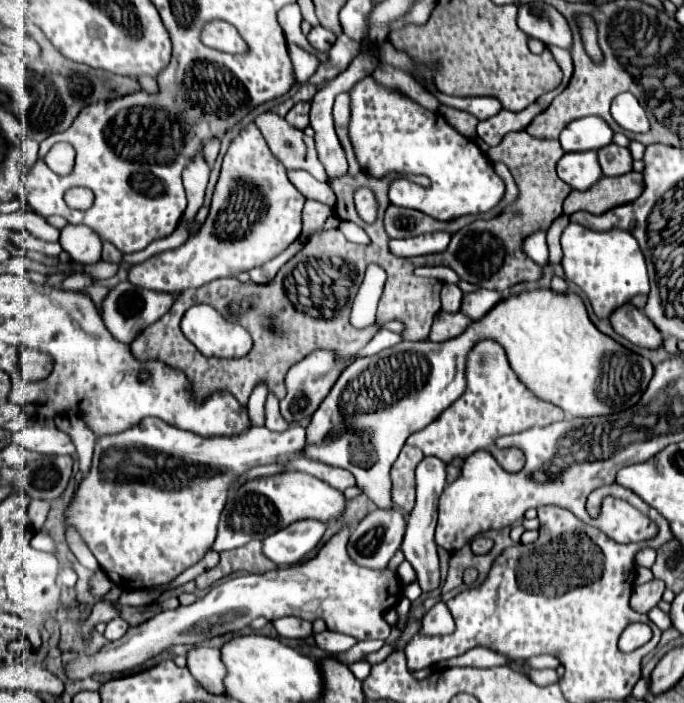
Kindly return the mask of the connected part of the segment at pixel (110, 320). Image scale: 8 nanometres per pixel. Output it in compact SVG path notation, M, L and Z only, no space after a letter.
M128 281L118 283L116 287L112 287L108 291L108 299L104 299L104 323L108 327L108 331L122 343L132 343L132 339L148 325L152 325L156 319L160 319L160 315L168 313L168 307L172 307L172 299L176 299L174 295L168 293L160 293L160 291L148 291L142 287L136 287Z

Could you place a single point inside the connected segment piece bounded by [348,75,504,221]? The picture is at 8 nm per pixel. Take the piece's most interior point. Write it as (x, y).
(390, 133)

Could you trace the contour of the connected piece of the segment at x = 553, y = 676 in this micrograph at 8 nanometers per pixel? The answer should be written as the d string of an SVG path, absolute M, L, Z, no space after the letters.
M522 665L522 669L528 673L528 677L530 677L536 685L552 685L552 683L558 683L558 673L556 673L554 669L536 671L536 669L528 669L526 665Z

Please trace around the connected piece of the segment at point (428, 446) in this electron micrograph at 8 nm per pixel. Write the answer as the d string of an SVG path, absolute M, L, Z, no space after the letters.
M480 341L468 355L466 369L468 387L464 395L454 401L438 419L434 419L428 427L412 433L408 437L408 445L422 449L424 455L436 455L444 463L484 449L494 453L494 441L502 435L512 435L526 431L530 427L544 427L554 421L564 419L564 411L552 403L540 401L510 369L504 349L494 341Z

